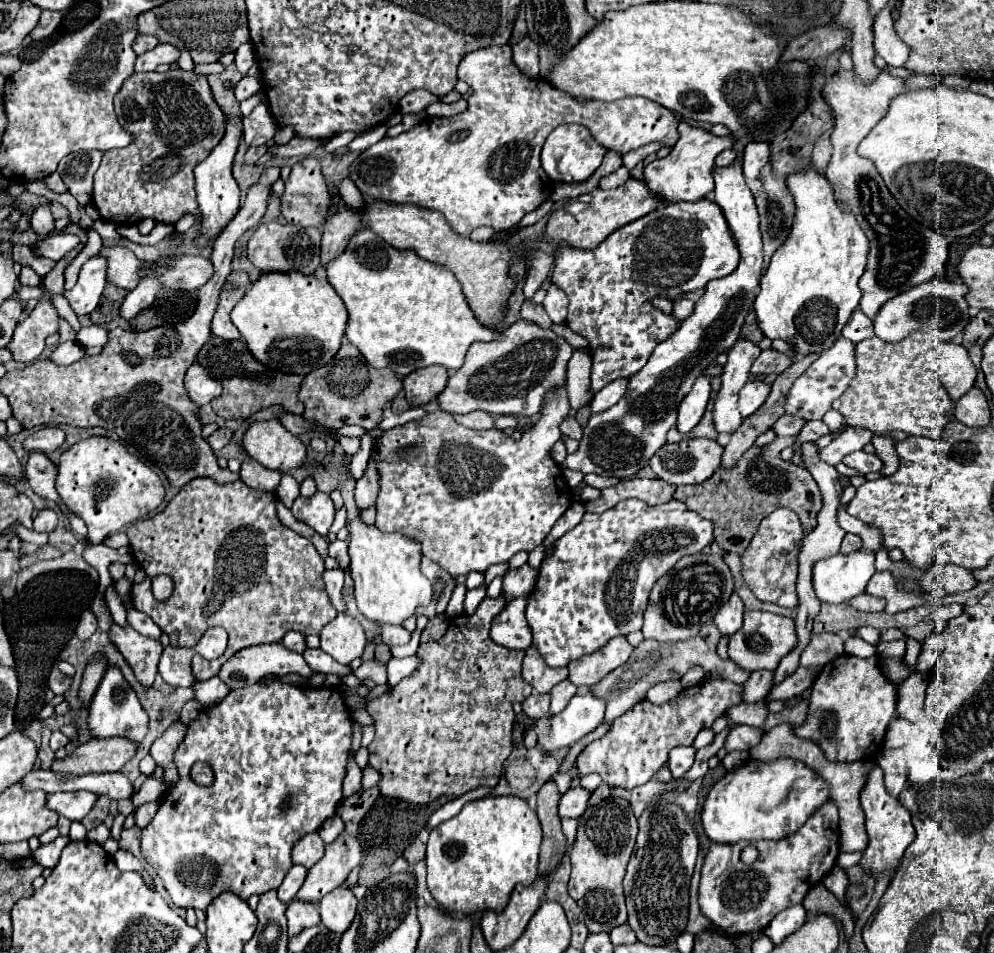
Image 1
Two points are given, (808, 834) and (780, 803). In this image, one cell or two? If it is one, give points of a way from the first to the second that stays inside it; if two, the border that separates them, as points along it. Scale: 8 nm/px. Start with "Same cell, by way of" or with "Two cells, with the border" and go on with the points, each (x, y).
Two cells, with the border (741, 841), (754, 843), (757, 841), (776, 841), (787, 838), (795, 834), (808, 821), (808, 818), (811, 818), (824, 804), (831, 801)

